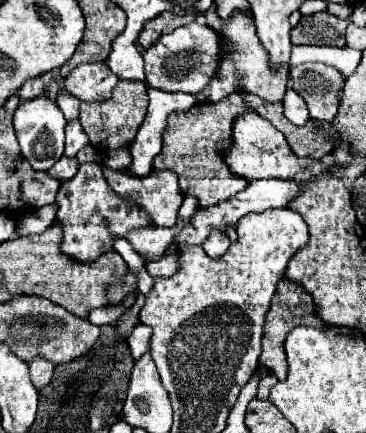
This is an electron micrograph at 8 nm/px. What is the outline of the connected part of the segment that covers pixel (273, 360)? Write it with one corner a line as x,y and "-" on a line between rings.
282,279
278,283
278,289
276,289
272,303
270,303
270,311
266,315
264,337
262,337
262,355
260,355
260,365
268,367
278,377
278,381
286,379
286,375
288,375
284,341
286,341
286,335
290,333
290,329
294,329
296,325
306,325
306,327
316,327
316,329
326,327
326,323
320,319
320,315
316,311
316,303
314,303
312,295
306,293
304,287
300,287
298,283
294,283
290,279

